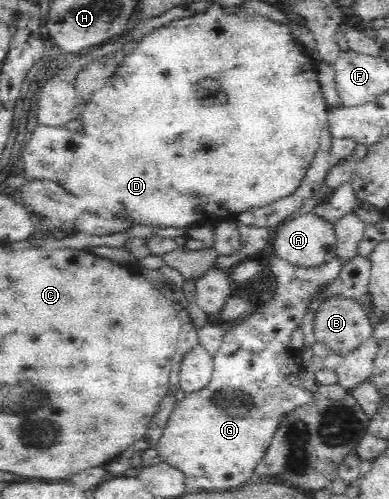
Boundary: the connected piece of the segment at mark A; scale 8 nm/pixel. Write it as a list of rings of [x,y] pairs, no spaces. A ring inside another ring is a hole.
[[[314,212],[297,214],[295,218],[285,220],[279,227],[272,230],[270,240],[271,254],[286,260],[295,266],[321,266],[336,256],[336,234],[334,223],[321,218]]]

